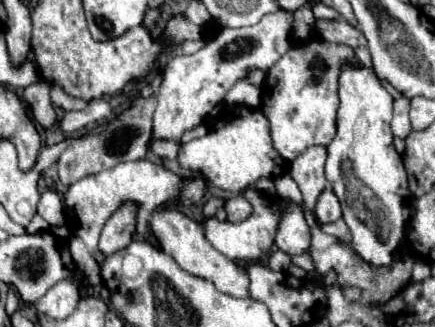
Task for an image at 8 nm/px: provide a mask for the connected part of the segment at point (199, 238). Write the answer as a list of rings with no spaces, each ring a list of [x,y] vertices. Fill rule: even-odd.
[[[170,207],[154,209],[150,213],[150,229],[156,235],[162,251],[168,253],[186,273],[212,281],[220,293],[226,293],[232,297],[248,297],[248,275],[246,275],[244,267],[236,265],[234,261],[224,257],[220,251],[216,251],[206,241],[204,229],[196,219],[188,217],[186,213],[182,213],[178,209],[170,209]]]

